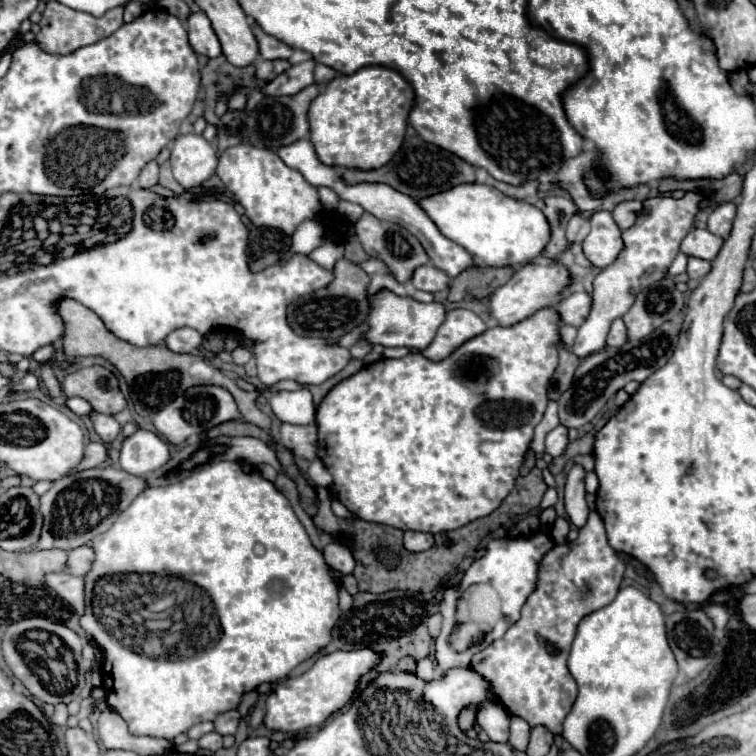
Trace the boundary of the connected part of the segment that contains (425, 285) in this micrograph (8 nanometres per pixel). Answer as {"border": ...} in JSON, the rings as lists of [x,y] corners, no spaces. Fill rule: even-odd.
{"border":[[[422,265],[422,267],[414,269],[414,275],[410,277],[410,283],[412,283],[414,289],[436,293],[436,291],[442,291],[450,283],[450,279],[444,271],[436,269],[432,265]]]}

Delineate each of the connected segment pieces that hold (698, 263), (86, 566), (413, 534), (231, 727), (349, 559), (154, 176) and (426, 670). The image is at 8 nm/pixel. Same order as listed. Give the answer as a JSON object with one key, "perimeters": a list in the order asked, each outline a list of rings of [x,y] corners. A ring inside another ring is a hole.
{"perimeters":[[[[688,257],[688,269],[686,273],[690,275],[690,279],[702,279],[704,275],[710,273],[710,261],[698,259],[698,257]]],[[[88,545],[76,547],[68,553],[68,573],[86,575],[94,563],[94,549]]],[[[406,531],[404,533],[404,547],[408,551],[426,551],[434,545],[434,537],[430,533],[420,531]]],[[[236,709],[234,711],[226,711],[226,713],[218,715],[214,725],[216,725],[216,731],[220,735],[236,735],[238,725],[240,725],[240,713]]],[[[328,543],[324,547],[324,559],[326,559],[326,563],[332,569],[340,571],[342,575],[348,575],[348,573],[354,571],[354,557],[352,557],[352,553],[350,553],[348,547],[344,547],[340,543]]],[[[150,161],[150,163],[142,169],[142,173],[140,173],[140,177],[138,177],[138,185],[144,187],[144,189],[148,189],[148,187],[152,187],[152,185],[156,185],[156,183],[158,183],[158,163],[156,163],[156,161]]],[[[424,658],[417,662],[416,674],[426,683],[432,681],[437,676],[436,664],[429,658]]]]}

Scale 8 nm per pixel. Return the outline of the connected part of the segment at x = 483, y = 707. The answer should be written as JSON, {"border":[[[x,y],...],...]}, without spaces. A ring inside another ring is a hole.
{"border":[[[478,703],[476,707],[476,723],[486,731],[490,741],[508,741],[508,713],[492,703]]]}

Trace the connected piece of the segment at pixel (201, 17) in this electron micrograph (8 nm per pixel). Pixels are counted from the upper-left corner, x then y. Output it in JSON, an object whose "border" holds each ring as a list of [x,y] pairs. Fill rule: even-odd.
{"border":[[[190,13],[190,17],[188,17],[188,43],[198,55],[218,57],[222,53],[218,37],[214,35],[210,21],[204,13]]]}

